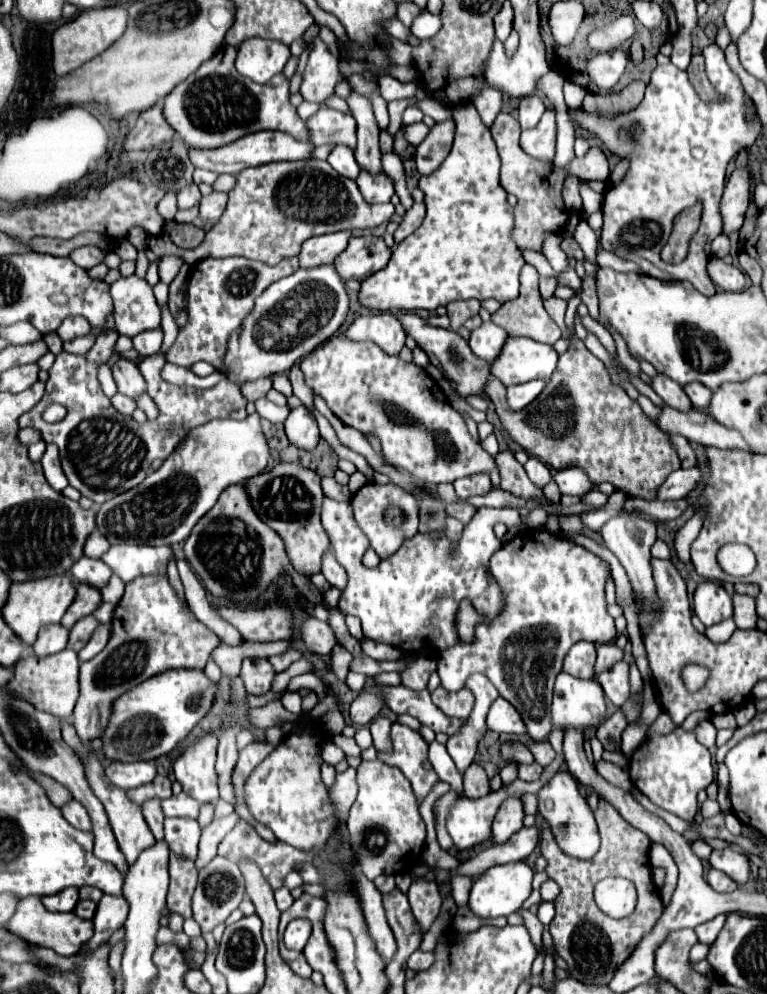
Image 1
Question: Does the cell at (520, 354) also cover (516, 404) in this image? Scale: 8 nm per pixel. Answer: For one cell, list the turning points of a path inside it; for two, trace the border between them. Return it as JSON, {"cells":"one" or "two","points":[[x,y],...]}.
{"cells":"two","points":[[505,388],[514,385],[521,385],[522,383],[529,383],[535,380],[544,380],[547,382]]}

